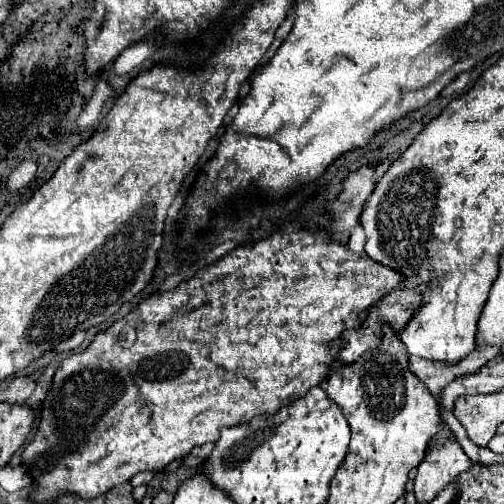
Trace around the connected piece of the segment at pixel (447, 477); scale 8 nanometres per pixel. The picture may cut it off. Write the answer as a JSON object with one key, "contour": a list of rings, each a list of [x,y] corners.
{"contour":[[[451,432],[449,440],[429,448],[423,462],[417,466],[417,478],[415,478],[417,500],[431,502],[461,472],[469,470],[469,466],[471,460],[457,442],[457,436]]]}

